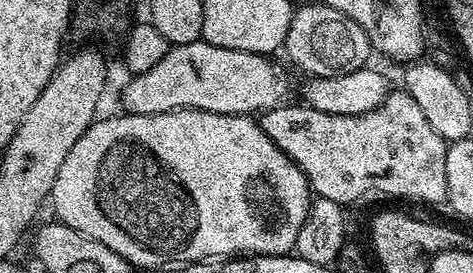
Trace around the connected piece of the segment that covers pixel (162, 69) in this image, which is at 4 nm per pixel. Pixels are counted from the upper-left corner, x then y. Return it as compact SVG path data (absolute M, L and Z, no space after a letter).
M203 40L191 44L170 46L167 56L159 60L147 72L134 74L128 80L125 91L121 94L124 109L131 114L162 114L172 110L206 110L220 114L260 115L267 110L274 110L282 105L289 94L289 74L273 62L272 57L251 52L239 52L235 48L215 48L215 44L207 44Z

